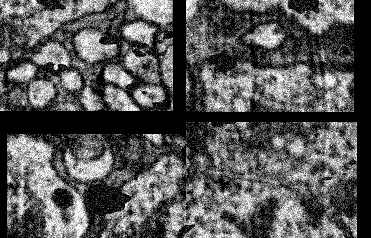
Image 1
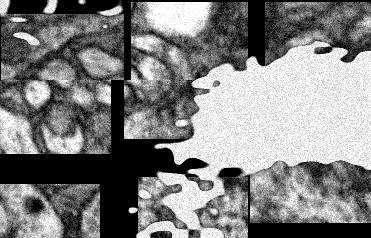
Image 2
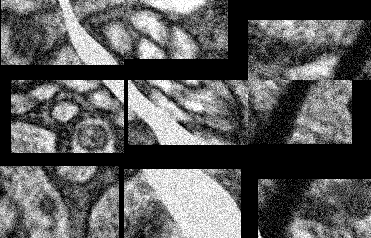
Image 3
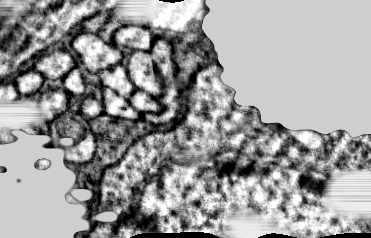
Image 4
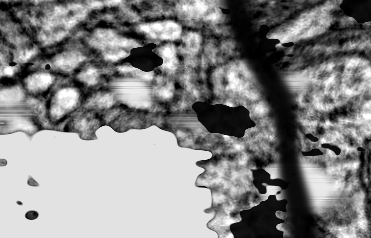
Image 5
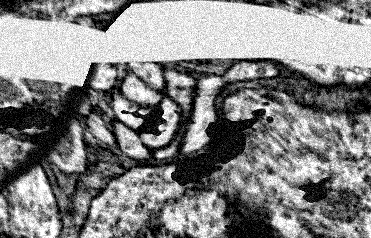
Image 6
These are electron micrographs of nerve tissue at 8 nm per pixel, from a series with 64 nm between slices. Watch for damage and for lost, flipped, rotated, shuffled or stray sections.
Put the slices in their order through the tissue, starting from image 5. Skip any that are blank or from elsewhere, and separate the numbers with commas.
5, 4, 2, 1, 3, 6

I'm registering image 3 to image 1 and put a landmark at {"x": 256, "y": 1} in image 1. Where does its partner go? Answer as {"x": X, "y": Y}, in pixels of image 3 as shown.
{"x": 320, "y": 24}

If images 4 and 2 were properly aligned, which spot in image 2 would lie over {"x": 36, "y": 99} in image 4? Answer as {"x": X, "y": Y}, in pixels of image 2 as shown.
{"x": 19, "y": 90}

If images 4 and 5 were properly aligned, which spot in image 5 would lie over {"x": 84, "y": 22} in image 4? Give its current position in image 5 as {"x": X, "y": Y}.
{"x": 105, "y": 17}

